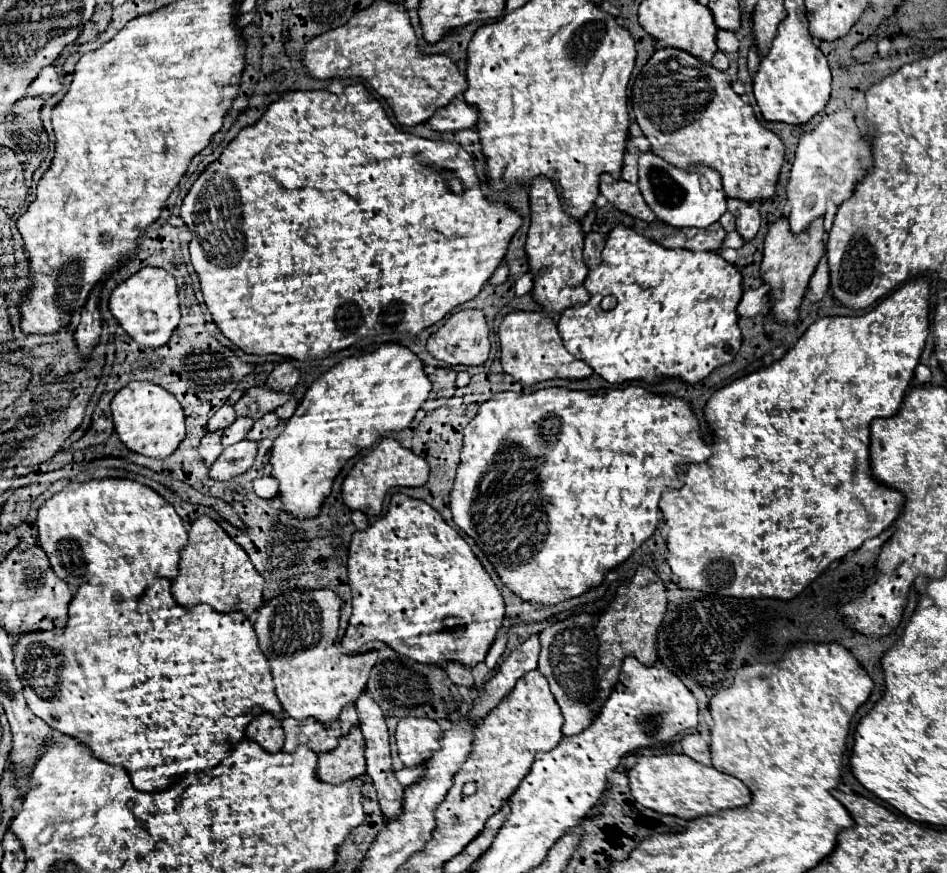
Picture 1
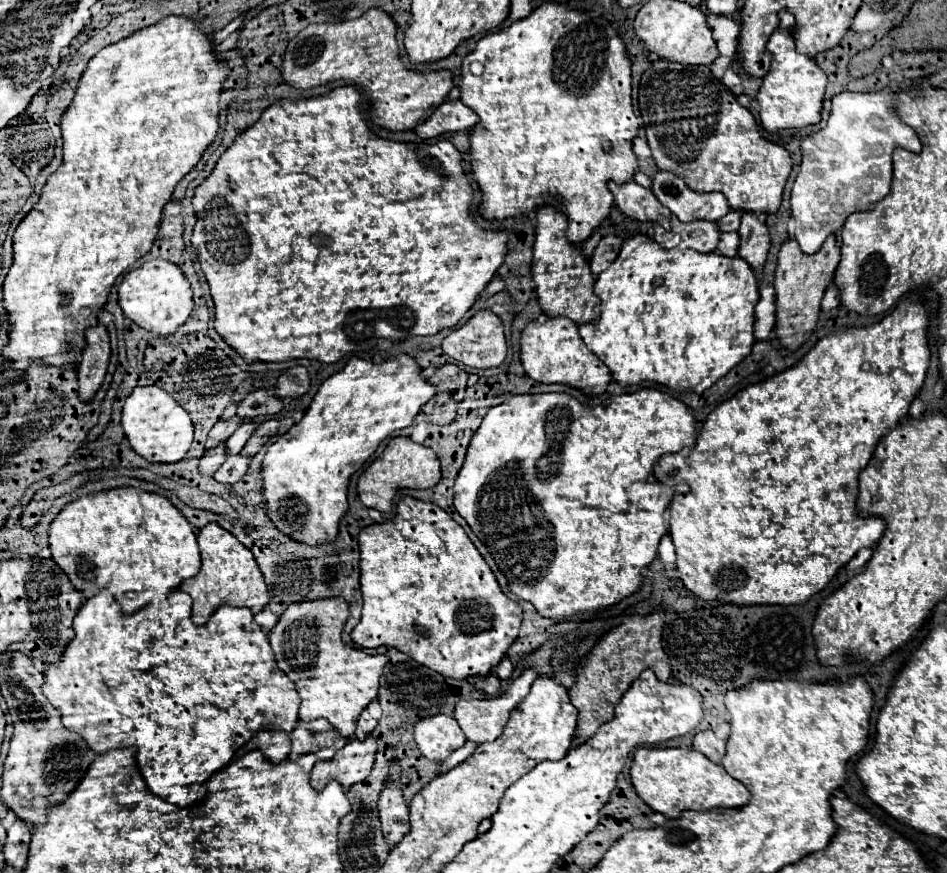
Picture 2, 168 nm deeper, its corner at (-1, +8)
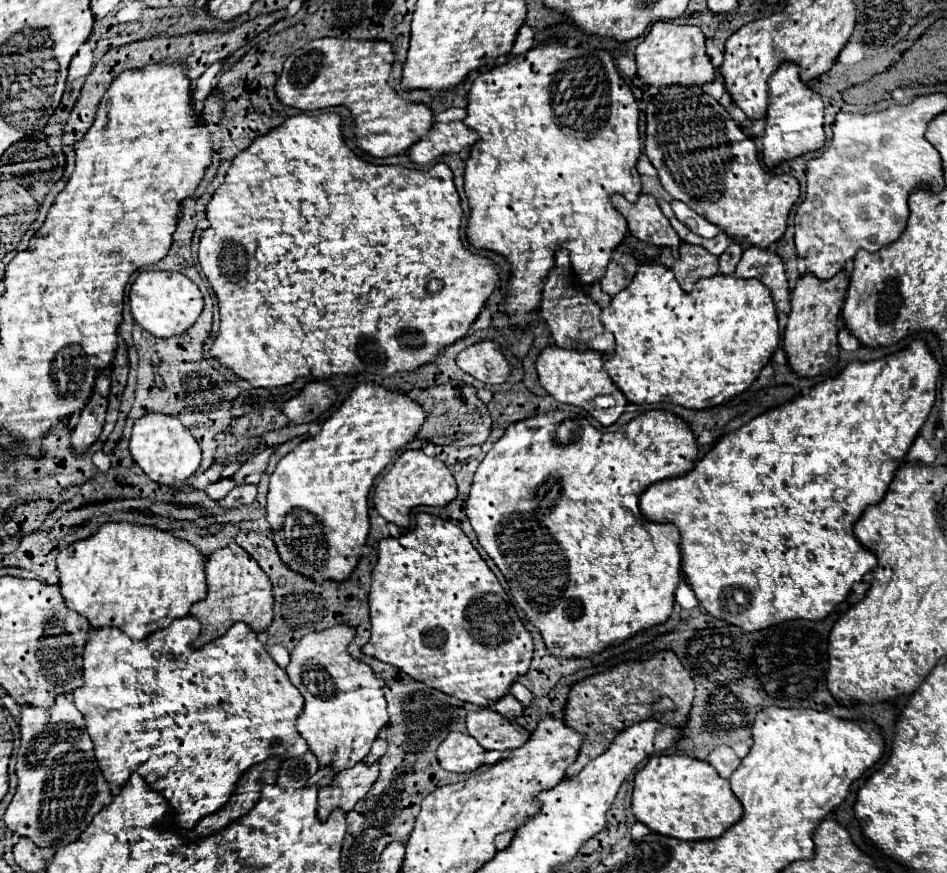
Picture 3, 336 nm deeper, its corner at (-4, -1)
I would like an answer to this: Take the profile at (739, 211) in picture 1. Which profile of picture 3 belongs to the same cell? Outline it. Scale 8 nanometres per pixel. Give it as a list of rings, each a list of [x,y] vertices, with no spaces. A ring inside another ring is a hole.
[[[746,248],[742,260],[736,266],[738,278],[756,278],[772,292],[774,304],[780,312],[790,312],[790,288],[784,274],[784,264],[778,254],[760,248]]]

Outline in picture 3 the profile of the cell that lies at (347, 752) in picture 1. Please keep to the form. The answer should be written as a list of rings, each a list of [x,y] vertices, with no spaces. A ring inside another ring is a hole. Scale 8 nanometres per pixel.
[[[358,762],[356,766],[336,774],[330,786],[318,790],[318,818],[326,820],[336,808],[340,808],[342,812],[350,812],[356,802],[366,796],[376,778],[378,764],[366,766],[364,762]]]

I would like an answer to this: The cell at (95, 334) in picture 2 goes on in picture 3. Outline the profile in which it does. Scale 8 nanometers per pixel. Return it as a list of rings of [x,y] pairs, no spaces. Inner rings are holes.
[[[102,374],[98,376],[92,398],[84,406],[78,418],[78,426],[72,432],[72,450],[76,456],[84,454],[100,436],[102,426],[104,426],[106,406],[108,406],[108,392],[110,392],[110,380],[106,374]]]

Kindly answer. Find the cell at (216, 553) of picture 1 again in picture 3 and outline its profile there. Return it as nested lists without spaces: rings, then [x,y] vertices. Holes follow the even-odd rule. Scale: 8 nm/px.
[[[230,544],[222,550],[216,550],[206,560],[206,582],[206,600],[200,600],[190,610],[190,614],[202,624],[202,632],[192,642],[192,648],[202,648],[204,644],[220,638],[236,622],[246,622],[256,634],[264,632],[272,624],[272,584],[264,570],[258,566],[258,562],[238,544]]]

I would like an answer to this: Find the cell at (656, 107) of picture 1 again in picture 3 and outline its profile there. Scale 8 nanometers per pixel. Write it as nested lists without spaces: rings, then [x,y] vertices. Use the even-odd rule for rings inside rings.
[[[670,86],[662,88],[658,96],[648,102],[646,118],[648,126],[644,152],[652,166],[658,170],[658,178],[664,190],[672,198],[688,204],[696,214],[716,224],[720,232],[724,232],[738,244],[746,242],[748,246],[766,250],[770,248],[770,244],[778,242],[784,236],[790,208],[800,198],[798,180],[792,176],[776,176],[768,172],[758,158],[754,140],[744,136],[744,132],[734,124],[724,106],[720,106],[714,98],[702,94],[700,86]]]

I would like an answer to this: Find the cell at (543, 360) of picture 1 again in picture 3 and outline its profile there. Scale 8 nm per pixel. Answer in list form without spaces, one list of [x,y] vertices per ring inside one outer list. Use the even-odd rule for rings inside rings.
[[[548,346],[542,350],[542,354],[538,356],[536,362],[536,370],[540,376],[540,384],[542,388],[554,396],[558,402],[564,404],[572,404],[572,406],[580,406],[586,412],[590,412],[602,426],[610,426],[614,424],[626,410],[628,400],[624,398],[624,394],[616,388],[616,384],[606,376],[604,368],[602,368],[602,356],[598,352],[586,350],[586,352],[578,352],[578,350],[566,350],[566,348],[554,348]],[[602,396],[608,396],[606,400],[598,400]]]

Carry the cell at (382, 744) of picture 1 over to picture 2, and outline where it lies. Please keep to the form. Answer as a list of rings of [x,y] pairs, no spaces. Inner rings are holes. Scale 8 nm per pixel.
[[[391,761],[389,775],[379,793],[379,803],[377,803],[381,829],[389,845],[399,843],[409,833],[409,807],[405,797],[401,795],[399,773],[401,773],[401,767],[397,765],[397,761]]]

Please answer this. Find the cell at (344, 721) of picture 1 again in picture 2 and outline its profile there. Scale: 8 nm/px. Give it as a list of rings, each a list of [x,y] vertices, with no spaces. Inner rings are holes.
[[[361,711],[359,719],[357,719],[357,731],[355,731],[355,739],[365,739],[365,735],[369,735],[373,729],[375,729],[377,721],[367,713],[367,711]]]

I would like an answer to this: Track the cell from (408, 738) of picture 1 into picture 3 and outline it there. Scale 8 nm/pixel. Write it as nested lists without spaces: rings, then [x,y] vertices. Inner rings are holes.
[[[452,732],[438,748],[440,766],[448,772],[474,772],[484,766],[484,748],[462,732]]]

